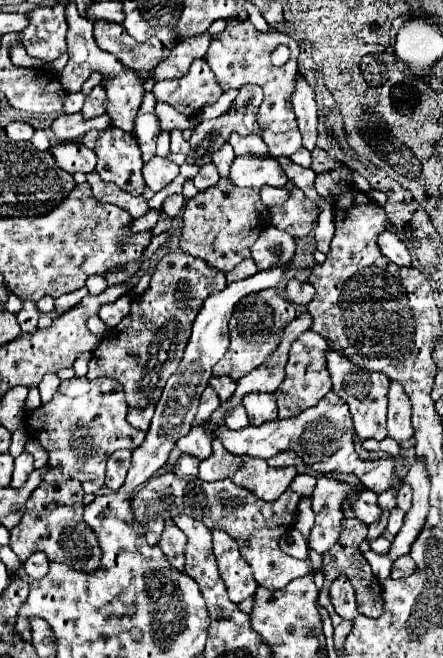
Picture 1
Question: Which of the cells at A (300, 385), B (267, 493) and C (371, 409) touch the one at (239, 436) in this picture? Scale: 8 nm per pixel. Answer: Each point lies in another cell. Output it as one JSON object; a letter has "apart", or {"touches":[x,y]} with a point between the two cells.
{"A":{"touches":[305,409]},"B":{"touches":[237,454]},"C":{"touches":[348,409]}}

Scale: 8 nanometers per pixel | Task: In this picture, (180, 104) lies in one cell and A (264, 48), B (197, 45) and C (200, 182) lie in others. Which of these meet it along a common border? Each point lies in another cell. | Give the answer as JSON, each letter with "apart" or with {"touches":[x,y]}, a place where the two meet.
{"A":{"touches":[214,74]},"B":{"touches":[185,73]},"C":"apart"}

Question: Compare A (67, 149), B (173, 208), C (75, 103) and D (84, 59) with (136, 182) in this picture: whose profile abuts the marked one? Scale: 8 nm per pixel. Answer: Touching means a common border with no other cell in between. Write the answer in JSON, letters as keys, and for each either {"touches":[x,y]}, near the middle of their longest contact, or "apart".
{"A":{"touches":[91,150]},"B":"apart","C":"apart","D":{"touches":[121,128]}}

